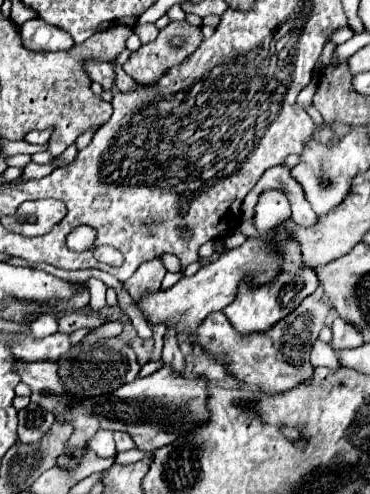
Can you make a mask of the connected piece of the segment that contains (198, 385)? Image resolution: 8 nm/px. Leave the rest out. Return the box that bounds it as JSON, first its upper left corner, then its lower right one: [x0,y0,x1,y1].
[17,362,207,472]

